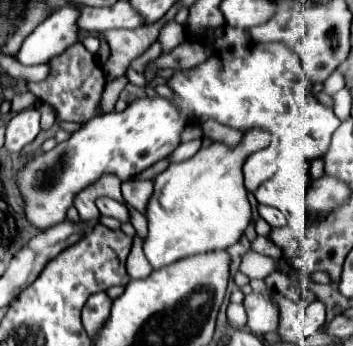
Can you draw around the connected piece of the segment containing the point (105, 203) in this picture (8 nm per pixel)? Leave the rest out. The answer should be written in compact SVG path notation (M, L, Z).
M100 197L96 199L96 207L102 215L110 215L110 217L116 217L118 221L128 221L128 211L122 203L110 199L110 197Z

